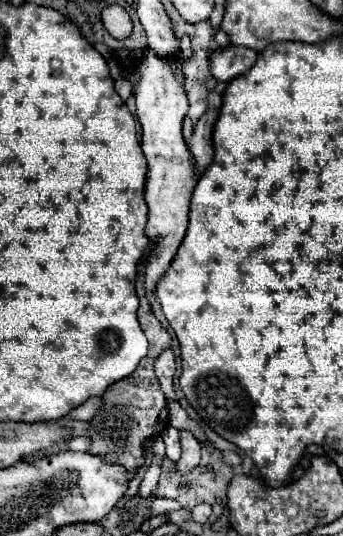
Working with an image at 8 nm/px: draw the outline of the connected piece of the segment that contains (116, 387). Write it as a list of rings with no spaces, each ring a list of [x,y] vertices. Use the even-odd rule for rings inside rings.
[[[138,270],[136,276],[136,294],[140,298],[140,308],[138,308],[138,320],[140,326],[150,342],[148,354],[140,360],[138,368],[124,380],[114,382],[106,392],[100,408],[96,410],[94,418],[90,420],[90,426],[86,430],[86,436],[92,440],[90,448],[86,450],[88,454],[98,454],[108,458],[112,464],[120,464],[130,472],[130,480],[134,478],[136,470],[144,466],[144,448],[150,438],[158,438],[166,428],[168,428],[168,408],[166,408],[166,398],[158,386],[158,378],[154,374],[154,360],[162,354],[162,350],[170,348],[172,338],[166,332],[166,328],[156,320],[156,316],[150,310],[148,298],[144,294],[144,270]]]

